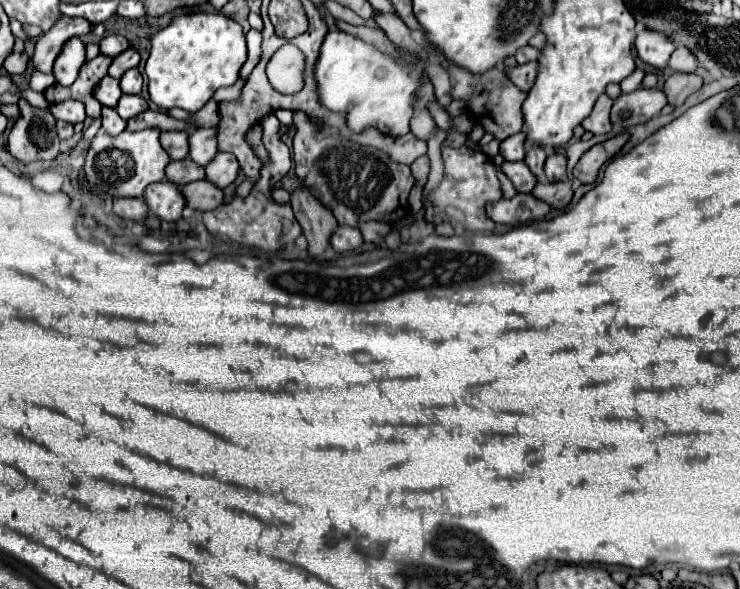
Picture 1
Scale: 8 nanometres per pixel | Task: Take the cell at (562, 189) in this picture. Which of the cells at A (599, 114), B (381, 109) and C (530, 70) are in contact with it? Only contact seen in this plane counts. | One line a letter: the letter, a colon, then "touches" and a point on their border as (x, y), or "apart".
A: apart
B: apart
C: apart

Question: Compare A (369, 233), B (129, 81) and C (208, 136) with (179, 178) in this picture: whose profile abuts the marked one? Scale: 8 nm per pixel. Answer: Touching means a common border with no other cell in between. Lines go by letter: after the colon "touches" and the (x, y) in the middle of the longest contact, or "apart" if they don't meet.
A: apart
B: apart
C: touches (195, 162)

